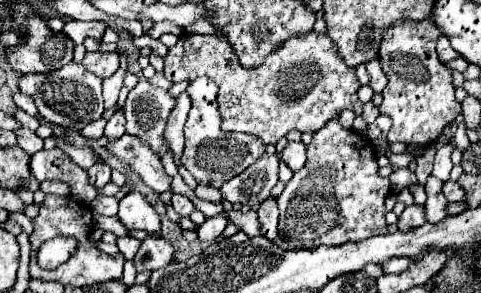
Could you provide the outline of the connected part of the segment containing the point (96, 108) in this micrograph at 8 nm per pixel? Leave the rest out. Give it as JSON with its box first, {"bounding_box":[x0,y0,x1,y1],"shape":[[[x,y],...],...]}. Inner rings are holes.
{"bounding_box":[18,62,104,132],"shape":[[[70,62],[70,64],[66,64],[60,70],[50,72],[50,74],[20,76],[18,88],[36,102],[36,108],[44,118],[48,118],[50,122],[56,122],[60,126],[78,130],[78,132],[86,124],[102,118],[102,112],[104,112],[102,78],[84,70],[84,66],[76,64],[76,62]]]}

